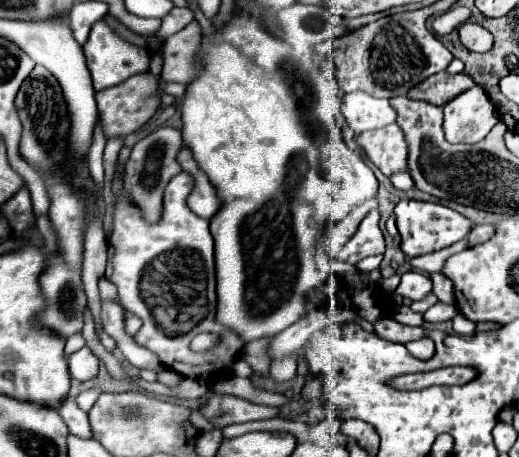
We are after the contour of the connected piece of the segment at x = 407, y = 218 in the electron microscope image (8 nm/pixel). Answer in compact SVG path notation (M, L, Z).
M401 200L395 206L395 216L397 216L397 230L401 234L401 250L409 258L443 250L443 248L463 240L473 228L473 222L469 218L461 216L459 212L455 212L443 204L435 204L435 202Z

